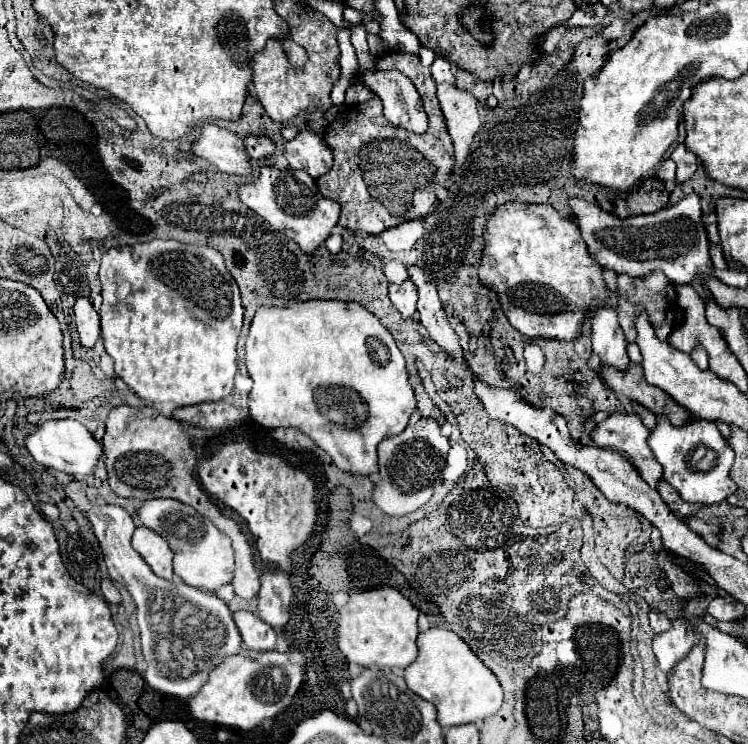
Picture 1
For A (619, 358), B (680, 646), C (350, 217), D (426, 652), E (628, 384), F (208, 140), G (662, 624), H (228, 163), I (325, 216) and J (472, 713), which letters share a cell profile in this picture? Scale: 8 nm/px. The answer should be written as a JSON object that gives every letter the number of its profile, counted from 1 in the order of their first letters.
{"A":1,"B":2,"C":3,"D":4,"E":5,"F":6,"G":7,"H":6,"I":8,"J":4}

